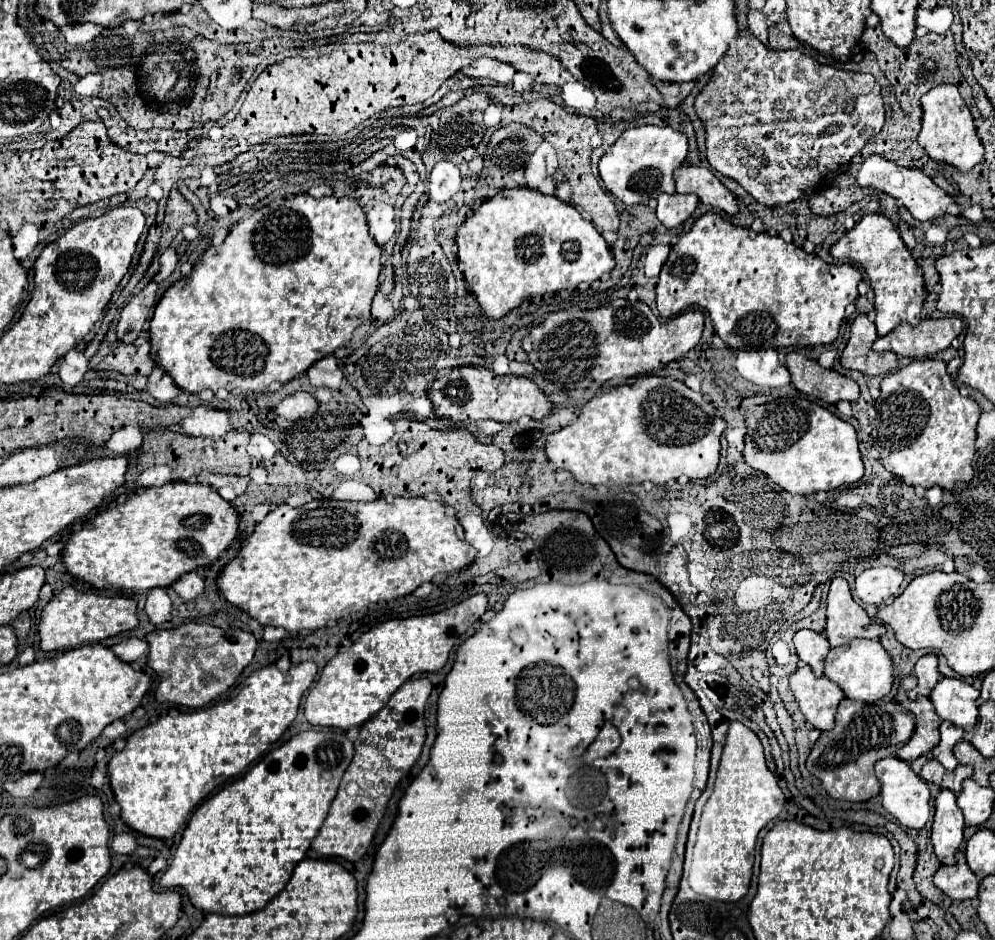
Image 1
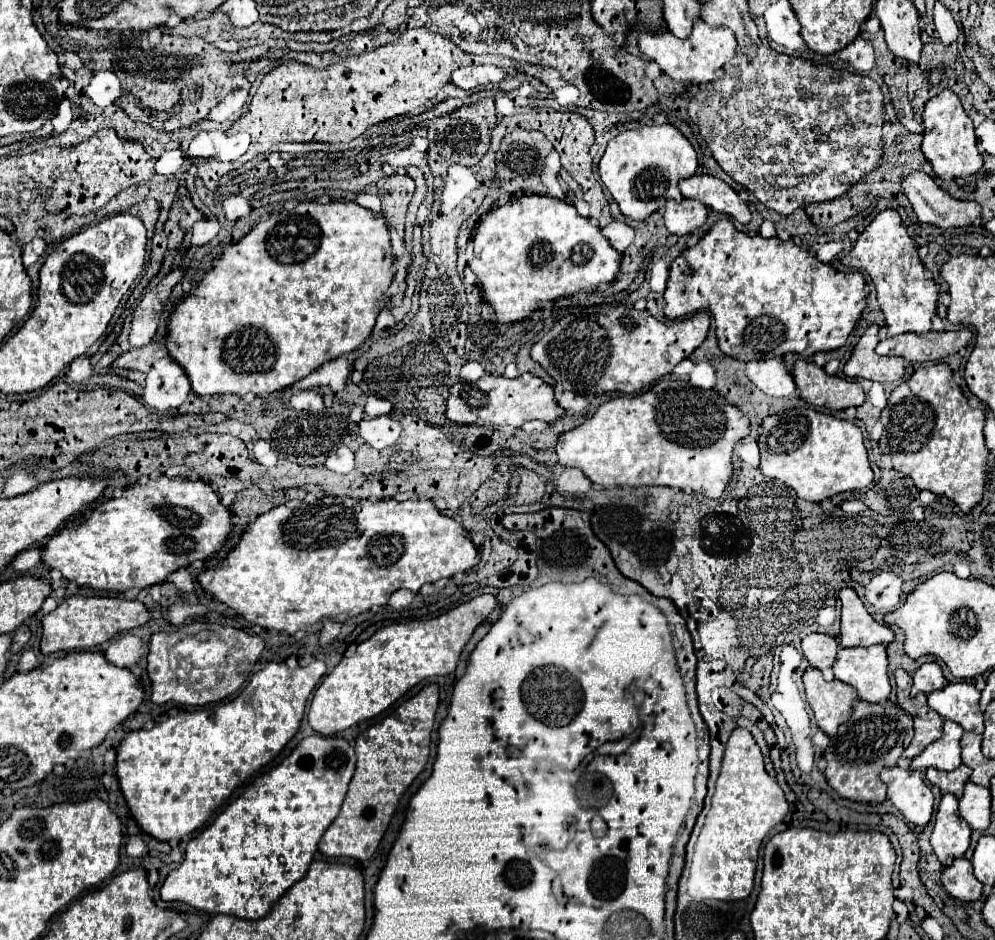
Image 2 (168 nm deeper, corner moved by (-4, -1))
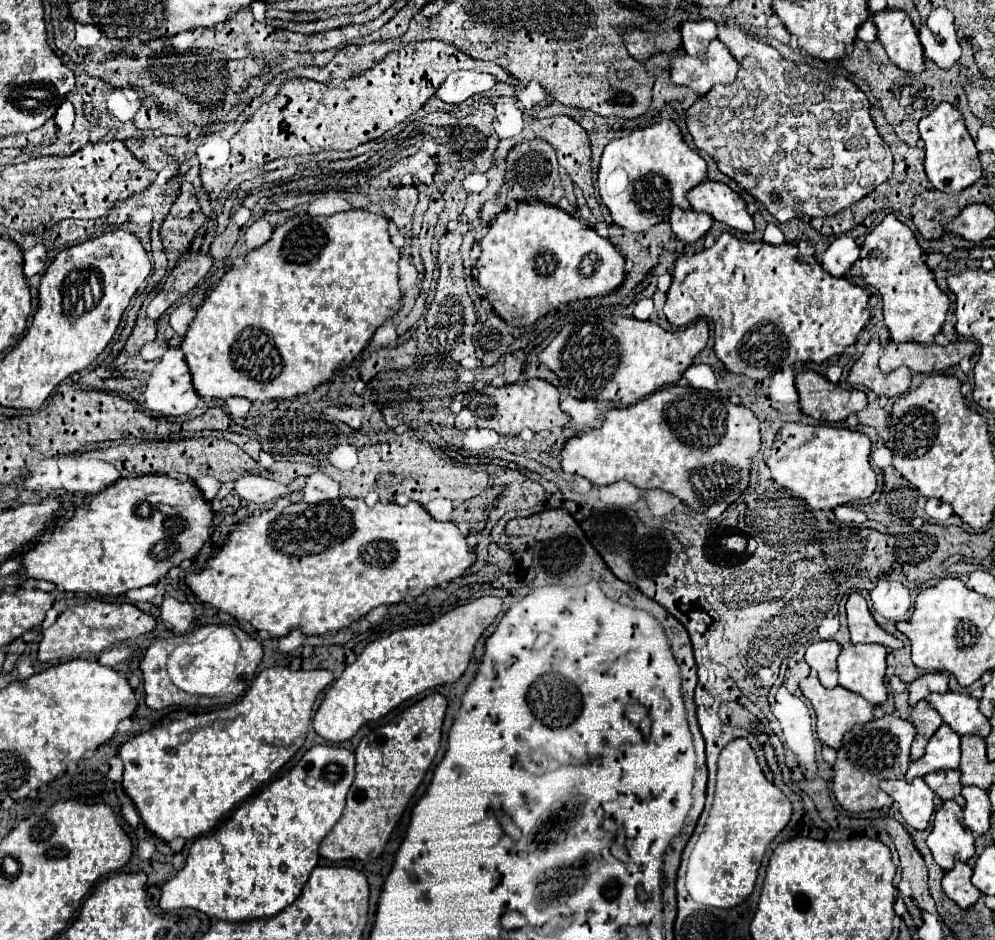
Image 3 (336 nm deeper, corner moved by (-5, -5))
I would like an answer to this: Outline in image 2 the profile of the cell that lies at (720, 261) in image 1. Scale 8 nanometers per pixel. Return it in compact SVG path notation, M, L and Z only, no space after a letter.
M721 218L695 246L687 248L673 260L669 268L663 312L669 320L677 320L699 310L709 312L717 322L717 342L721 352L735 360L751 362L783 356L787 352L809 358L815 352L835 350L847 342L867 306L863 288L865 278L861 272L843 274L833 266L819 262L793 240L775 244L775 238L767 240L759 234L739 232L729 218Z

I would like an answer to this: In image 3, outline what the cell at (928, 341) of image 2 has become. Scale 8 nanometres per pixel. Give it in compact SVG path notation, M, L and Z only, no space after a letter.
M956 340L948 346L938 344L918 344L918 342L888 342L880 356L880 370L890 372L900 366L908 366L912 372L940 372L950 366L956 366L964 356L976 352L976 342Z

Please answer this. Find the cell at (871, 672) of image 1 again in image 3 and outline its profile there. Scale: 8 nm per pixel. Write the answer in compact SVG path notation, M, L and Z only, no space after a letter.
M850 644L838 656L838 684L860 694L872 706L880 706L888 696L884 670L886 648L878 644Z

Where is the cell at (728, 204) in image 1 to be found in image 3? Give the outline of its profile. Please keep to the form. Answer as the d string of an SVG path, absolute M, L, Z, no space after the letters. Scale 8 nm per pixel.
M704 180L688 192L688 202L696 212L708 212L714 220L724 222L734 230L754 230L754 220L746 210L746 202L722 182Z

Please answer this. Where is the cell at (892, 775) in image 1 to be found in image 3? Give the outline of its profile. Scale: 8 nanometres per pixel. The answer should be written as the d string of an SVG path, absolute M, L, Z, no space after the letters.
M914 778L914 782L906 780L882 780L880 788L894 798L900 806L900 814L916 830L924 830L934 812L934 792L928 790L922 778Z

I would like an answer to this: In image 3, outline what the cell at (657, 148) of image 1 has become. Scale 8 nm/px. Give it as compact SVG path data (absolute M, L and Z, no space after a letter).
M672 120L634 130L624 138L612 140L602 154L598 170L598 190L612 214L614 224L630 232L644 232L658 222L666 222L672 206L688 210L686 192L706 176L706 162L682 138Z

